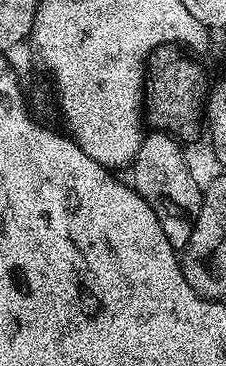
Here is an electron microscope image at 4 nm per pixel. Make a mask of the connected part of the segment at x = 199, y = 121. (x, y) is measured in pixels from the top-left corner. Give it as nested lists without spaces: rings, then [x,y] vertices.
[[[160,45],[145,58],[143,121],[150,130],[172,134],[177,139],[193,137],[200,127],[202,130],[207,87],[205,91],[205,73],[200,63],[192,59],[197,60],[180,45]]]

